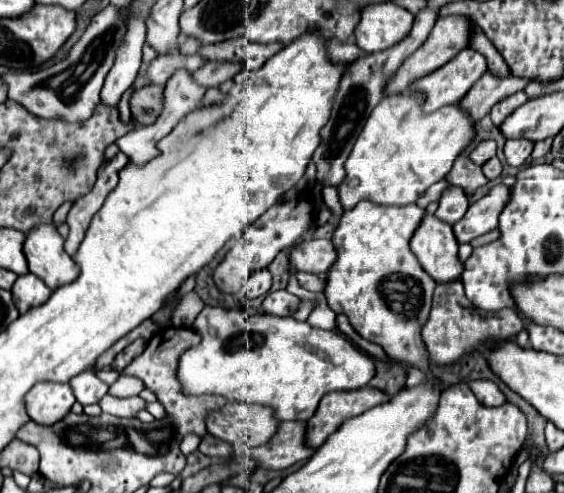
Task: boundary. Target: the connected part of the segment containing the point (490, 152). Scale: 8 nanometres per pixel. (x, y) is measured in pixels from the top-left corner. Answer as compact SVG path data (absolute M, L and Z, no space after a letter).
M483 140L473 152L471 152L471 160L477 164L477 166L483 166L487 160L491 160L495 156L495 142L493 140Z

